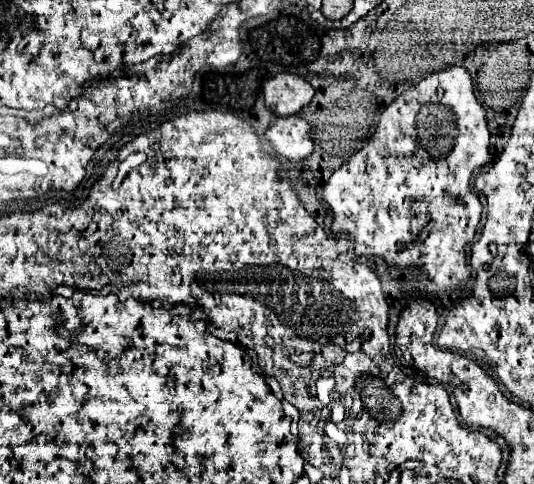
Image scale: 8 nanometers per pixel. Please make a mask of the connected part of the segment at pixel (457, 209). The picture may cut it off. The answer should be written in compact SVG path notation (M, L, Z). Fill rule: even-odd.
M452 65L430 73L418 85L402 91L382 109L374 133L364 143L360 151L350 155L332 173L322 189L322 197L334 213L332 232L352 237L356 255L378 255L402 271L426 273L432 283L444 289L466 287L470 283L470 269L464 249L474 239L482 217L482 203L472 191L472 177L490 159L486 109L474 95L468 69Z

